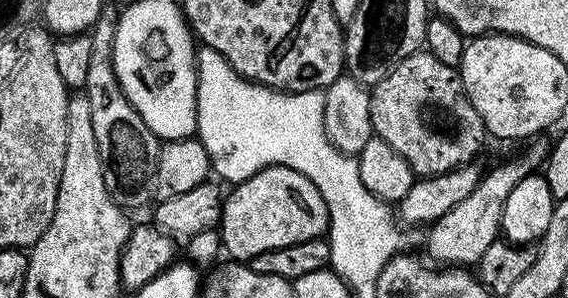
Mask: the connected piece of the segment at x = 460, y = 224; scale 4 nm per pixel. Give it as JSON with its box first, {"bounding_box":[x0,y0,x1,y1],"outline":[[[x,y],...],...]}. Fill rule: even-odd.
{"bounding_box":[426,138,549,266],"outline":[[[543,138],[528,143],[523,153],[516,160],[511,160],[499,165],[491,173],[480,179],[479,185],[469,194],[469,198],[461,198],[453,210],[449,210],[440,220],[434,221],[426,229],[427,252],[432,256],[430,259],[439,266],[475,266],[489,250],[494,240],[501,236],[501,216],[505,210],[505,200],[513,191],[513,186],[521,182],[521,178],[532,175],[535,168],[544,163],[549,151],[548,141]],[[531,144],[531,145],[530,145]],[[435,259],[435,260],[434,260]]]}

